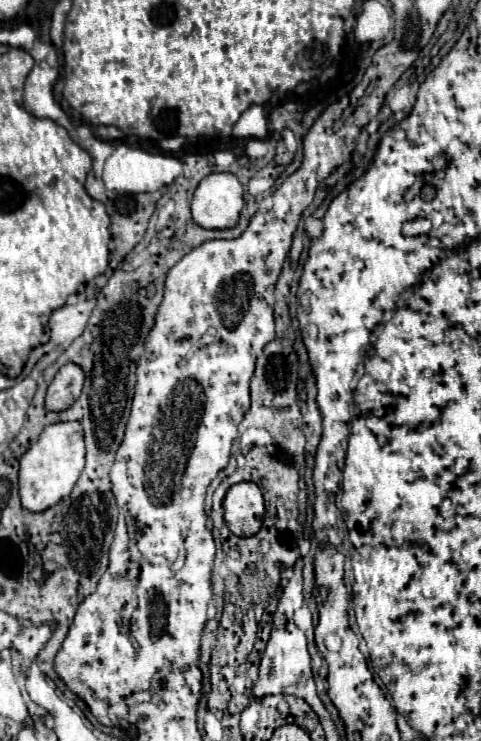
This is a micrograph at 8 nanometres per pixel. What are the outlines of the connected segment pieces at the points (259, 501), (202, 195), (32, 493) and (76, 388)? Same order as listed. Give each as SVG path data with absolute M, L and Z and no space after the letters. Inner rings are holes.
M254 482L234 484L224 498L224 522L236 536L252 536L264 518L264 498Z
M214 172L202 178L192 198L192 220L202 228L234 228L244 206L244 188L230 172Z
M56 422L42 430L40 438L20 458L20 500L32 512L58 504L74 488L84 470L84 430L80 422Z
M74 362L64 364L48 388L46 408L66 410L80 396L82 384L84 384L84 370Z

